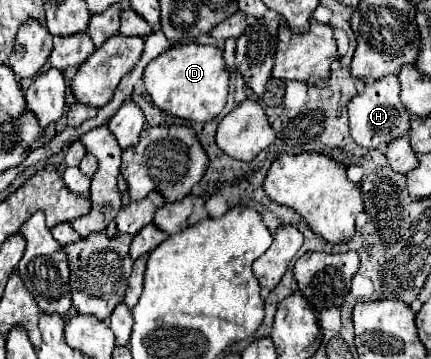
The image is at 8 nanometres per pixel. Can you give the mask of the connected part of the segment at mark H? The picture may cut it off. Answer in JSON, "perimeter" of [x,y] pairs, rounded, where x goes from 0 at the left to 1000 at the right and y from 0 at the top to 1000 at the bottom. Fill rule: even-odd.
{"perimeter":[[[893,212],[875,228],[856,228],[842,262],[828,262],[810,279],[810,357],[819,390],[842,412],[875,412],[884,401],[903,401],[907,390],[940,379],[949,368],[954,323],[940,312],[926,279],[926,223],[921,212]]]}

